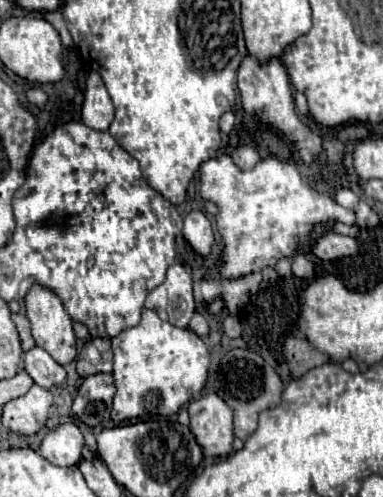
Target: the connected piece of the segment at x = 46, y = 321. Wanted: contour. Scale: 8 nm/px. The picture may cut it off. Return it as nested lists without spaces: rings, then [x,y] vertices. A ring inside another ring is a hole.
[[[38,283],[32,285],[32,289],[26,295],[26,315],[30,319],[32,335],[34,335],[34,341],[38,347],[46,349],[60,365],[66,365],[66,363],[76,359],[78,351],[76,351],[76,335],[72,329],[72,319],[66,313],[64,303],[60,301],[60,297],[52,289],[38,285]]]

